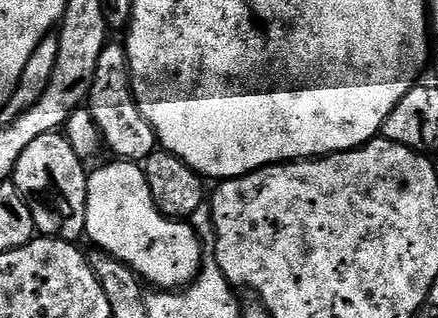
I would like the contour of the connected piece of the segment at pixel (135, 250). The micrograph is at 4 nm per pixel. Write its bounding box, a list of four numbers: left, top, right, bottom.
[86,159,205,290]

